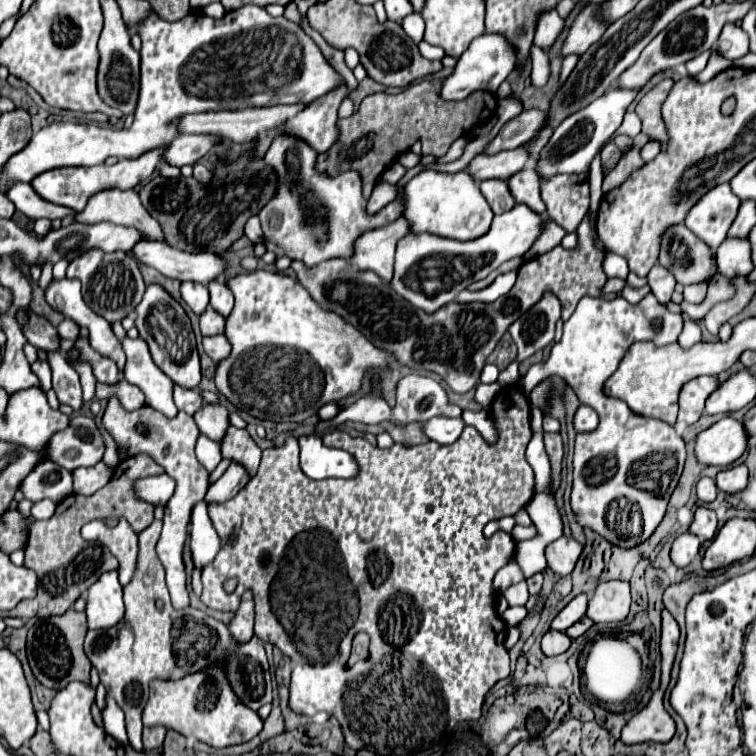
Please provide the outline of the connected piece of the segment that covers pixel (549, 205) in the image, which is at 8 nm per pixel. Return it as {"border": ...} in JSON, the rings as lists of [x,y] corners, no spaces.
{"border":[[[558,173],[550,179],[540,179],[540,193],[546,205],[544,213],[568,233],[574,233],[582,213],[590,207],[588,173]]]}

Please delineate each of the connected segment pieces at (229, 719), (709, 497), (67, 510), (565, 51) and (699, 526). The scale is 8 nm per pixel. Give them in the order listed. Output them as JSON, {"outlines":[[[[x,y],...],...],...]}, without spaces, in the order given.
{"outlines":[[[[222,665],[204,667],[176,681],[150,681],[150,697],[144,707],[142,721],[146,727],[164,725],[184,737],[196,737],[216,749],[250,741],[262,731],[262,719],[236,697]]],[[[702,477],[698,483],[696,483],[696,495],[700,501],[704,503],[710,503],[716,499],[716,485],[714,485],[714,479],[710,477]]],[[[128,457],[122,459],[112,473],[112,479],[98,489],[90,497],[66,497],[64,501],[58,503],[56,513],[48,521],[34,521],[28,531],[28,541],[24,547],[24,567],[32,569],[38,573],[38,591],[34,599],[26,599],[20,605],[16,605],[10,615],[12,617],[52,617],[52,615],[62,615],[66,609],[74,605],[74,601],[100,577],[98,573],[112,571],[118,567],[118,561],[106,551],[106,549],[92,549],[88,547],[88,541],[82,541],[80,537],[80,527],[86,521],[98,519],[98,517],[124,517],[130,521],[130,527],[134,533],[144,531],[152,521],[154,521],[154,505],[138,501],[132,491],[132,481],[138,477],[148,477],[148,475],[160,475],[162,467],[154,465],[150,457]]],[[[588,5],[578,13],[578,17],[574,19],[574,23],[564,39],[564,45],[560,49],[562,57],[568,57],[572,53],[582,55],[594,41],[598,41],[598,37],[602,37],[608,23],[594,21],[596,9],[598,9],[598,5]]],[[[698,507],[694,513],[694,521],[690,525],[690,533],[700,537],[700,541],[710,541],[710,539],[714,539],[716,529],[718,529],[716,513],[712,509]]]]}

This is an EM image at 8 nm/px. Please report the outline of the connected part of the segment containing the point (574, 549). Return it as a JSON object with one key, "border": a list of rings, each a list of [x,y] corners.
{"border":[[[560,537],[560,539],[546,545],[548,567],[554,573],[558,573],[560,577],[572,573],[580,553],[582,553],[582,545],[572,537]]]}

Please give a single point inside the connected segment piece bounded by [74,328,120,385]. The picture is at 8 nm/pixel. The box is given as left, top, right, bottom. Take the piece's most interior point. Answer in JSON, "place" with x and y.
{"place":[104,369]}

